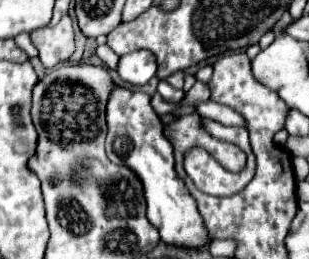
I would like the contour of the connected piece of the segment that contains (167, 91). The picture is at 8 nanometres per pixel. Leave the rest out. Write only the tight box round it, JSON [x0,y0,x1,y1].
[157,83,185,103]

